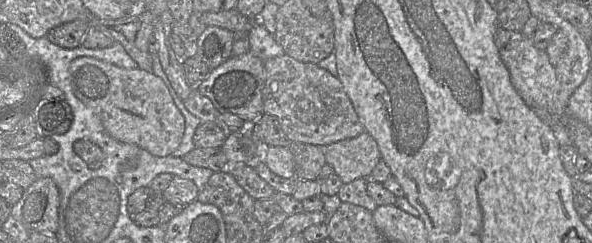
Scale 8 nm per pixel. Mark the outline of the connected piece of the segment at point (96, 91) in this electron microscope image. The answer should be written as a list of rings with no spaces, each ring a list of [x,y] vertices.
[[[89,56],[74,59],[69,66],[74,95],[101,119],[114,139],[135,144],[150,154],[172,155],[181,144],[185,119],[163,80],[139,67],[126,69]]]

